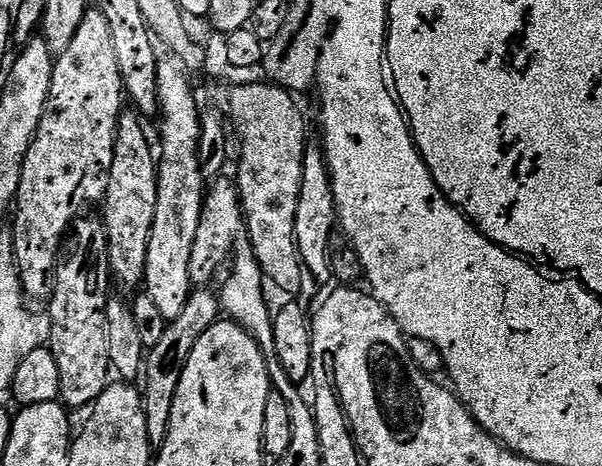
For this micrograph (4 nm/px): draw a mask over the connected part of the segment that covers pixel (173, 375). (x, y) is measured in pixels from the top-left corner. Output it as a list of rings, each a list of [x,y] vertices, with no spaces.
[[[194,290],[191,291],[188,302],[184,306],[184,310],[180,310],[180,318],[169,321],[166,333],[159,338],[154,344],[154,349],[149,349],[148,355],[144,360],[144,379],[146,378],[146,388],[143,387],[143,404],[145,406],[145,420],[148,422],[148,436],[153,447],[161,447],[163,441],[166,440],[168,426],[170,425],[172,402],[175,401],[176,387],[178,387],[180,378],[182,377],[184,366],[188,366],[188,358],[192,354],[192,346],[196,346],[196,342],[200,342],[200,334],[204,334],[204,330],[208,330],[212,325],[218,323],[220,319],[220,300],[217,295],[214,296],[210,290]]]

